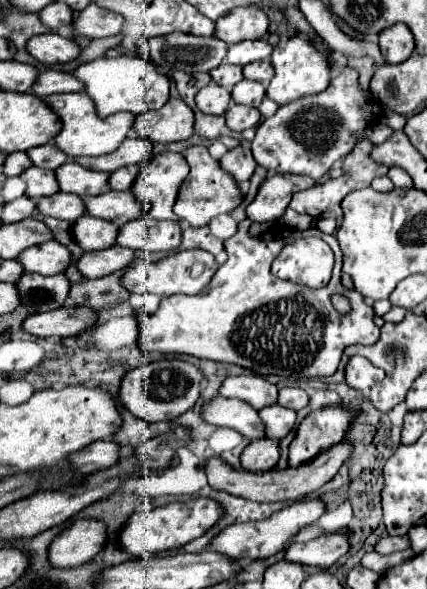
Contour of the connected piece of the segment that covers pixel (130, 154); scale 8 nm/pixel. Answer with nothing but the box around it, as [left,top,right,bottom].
[73,137,153,173]

